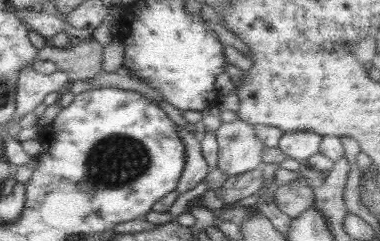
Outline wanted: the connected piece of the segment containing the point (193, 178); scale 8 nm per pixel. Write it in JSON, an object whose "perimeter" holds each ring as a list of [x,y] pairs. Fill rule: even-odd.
{"perimeter":[[[176,125],[176,128],[186,149],[184,168],[174,190],[180,196],[185,192],[193,190],[198,183],[201,183],[211,169],[201,153],[200,140],[196,134],[179,125]]]}

